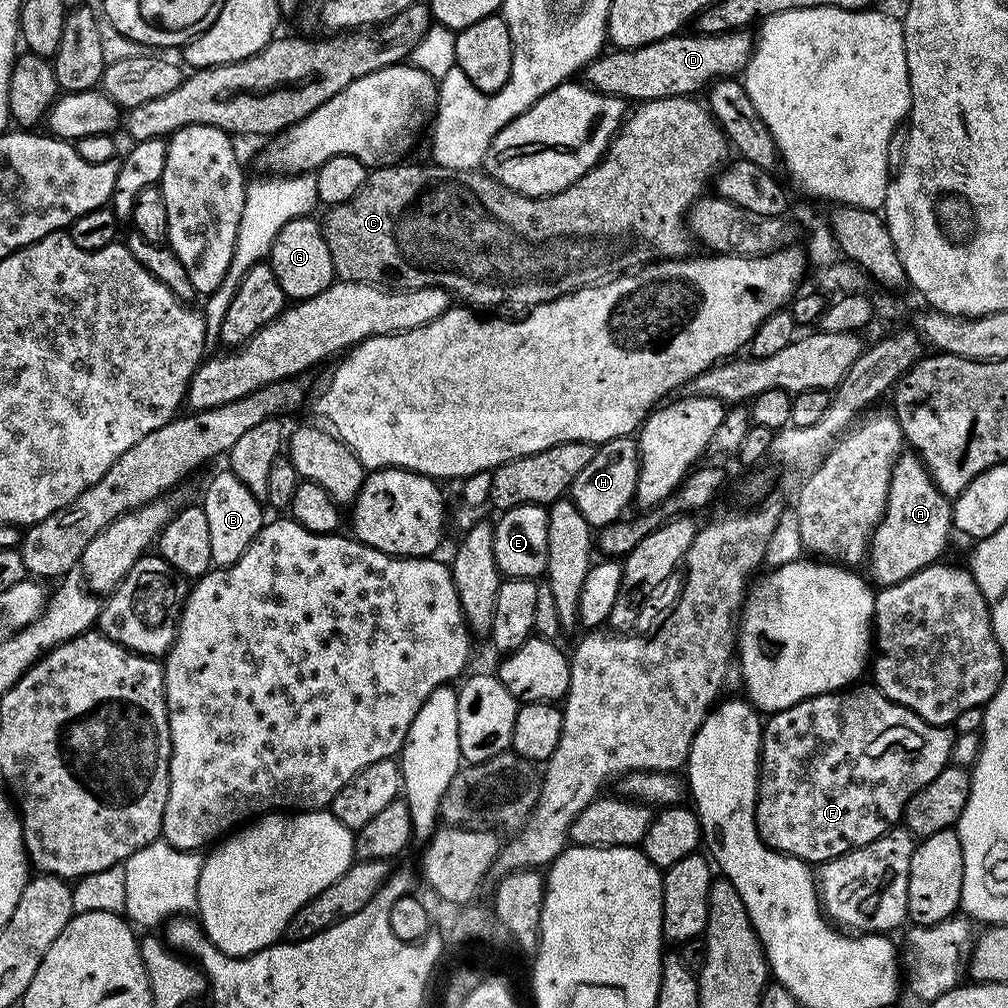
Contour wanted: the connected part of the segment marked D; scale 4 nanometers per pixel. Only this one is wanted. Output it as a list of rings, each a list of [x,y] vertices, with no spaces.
[[[719,32],[684,36],[677,34],[648,43],[644,47],[615,49],[596,57],[584,70],[585,81],[597,92],[621,96],[625,100],[643,102],[658,98],[695,95],[712,81],[739,75],[754,50],[748,32]]]

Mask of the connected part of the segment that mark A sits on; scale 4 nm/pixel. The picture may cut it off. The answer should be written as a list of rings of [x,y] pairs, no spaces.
[[[908,450],[897,456],[896,465],[892,468],[890,478],[890,490],[884,503],[884,517],[876,523],[876,529],[872,531],[870,547],[866,557],[867,563],[872,563],[873,581],[881,580],[881,585],[897,584],[906,578],[910,578],[918,570],[929,568],[937,563],[948,544],[948,535],[953,535],[952,526],[952,500],[942,495],[938,486],[928,473],[928,467],[920,460],[915,452]]]

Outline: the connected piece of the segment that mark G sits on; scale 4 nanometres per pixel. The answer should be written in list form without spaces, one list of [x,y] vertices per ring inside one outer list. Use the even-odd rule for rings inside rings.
[[[306,215],[286,222],[286,226],[278,230],[278,238],[274,238],[272,249],[268,251],[267,263],[271,264],[285,297],[292,302],[322,294],[322,290],[329,288],[337,279],[334,258],[330,256],[330,246],[326,246],[321,221],[312,219],[311,215]]]

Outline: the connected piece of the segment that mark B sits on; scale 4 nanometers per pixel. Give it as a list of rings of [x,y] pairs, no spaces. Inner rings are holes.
[[[231,470],[223,471],[209,482],[204,500],[202,499],[202,507],[206,510],[206,519],[210,526],[210,558],[213,565],[221,568],[238,562],[238,558],[246,554],[250,542],[254,542],[266,523],[261,501],[256,500],[254,494],[250,494],[250,490],[242,486],[242,482],[238,482]]]

